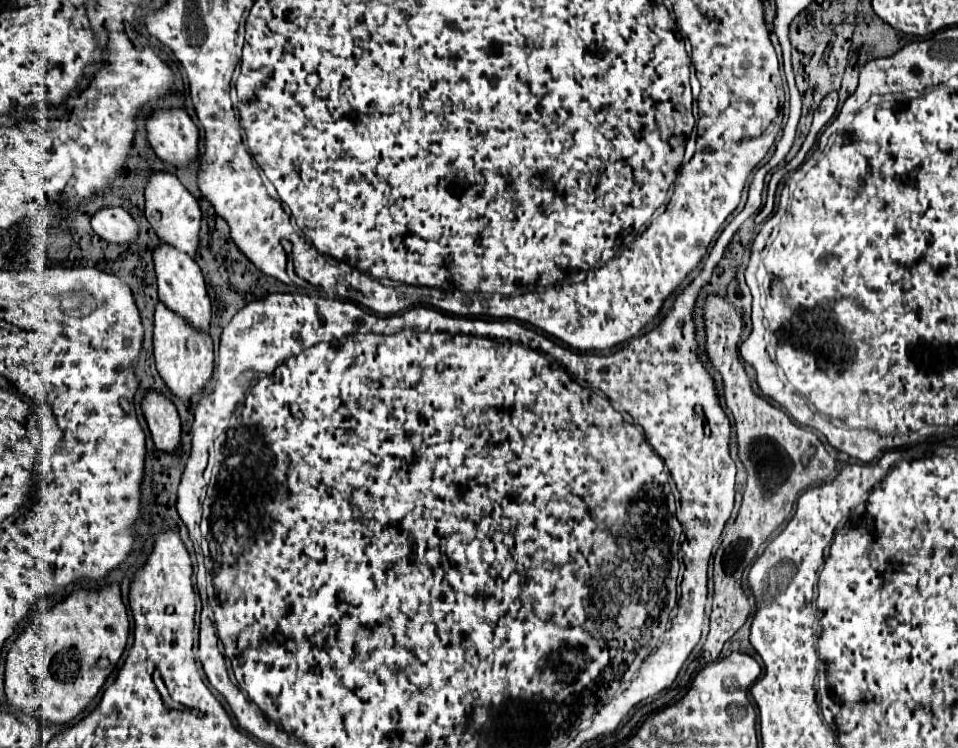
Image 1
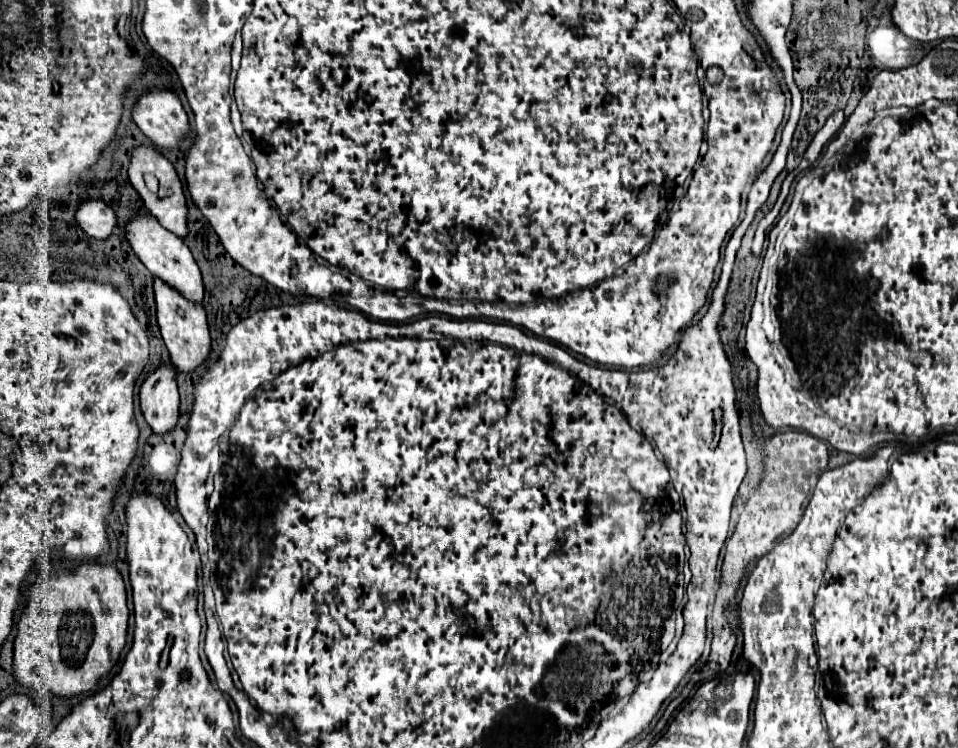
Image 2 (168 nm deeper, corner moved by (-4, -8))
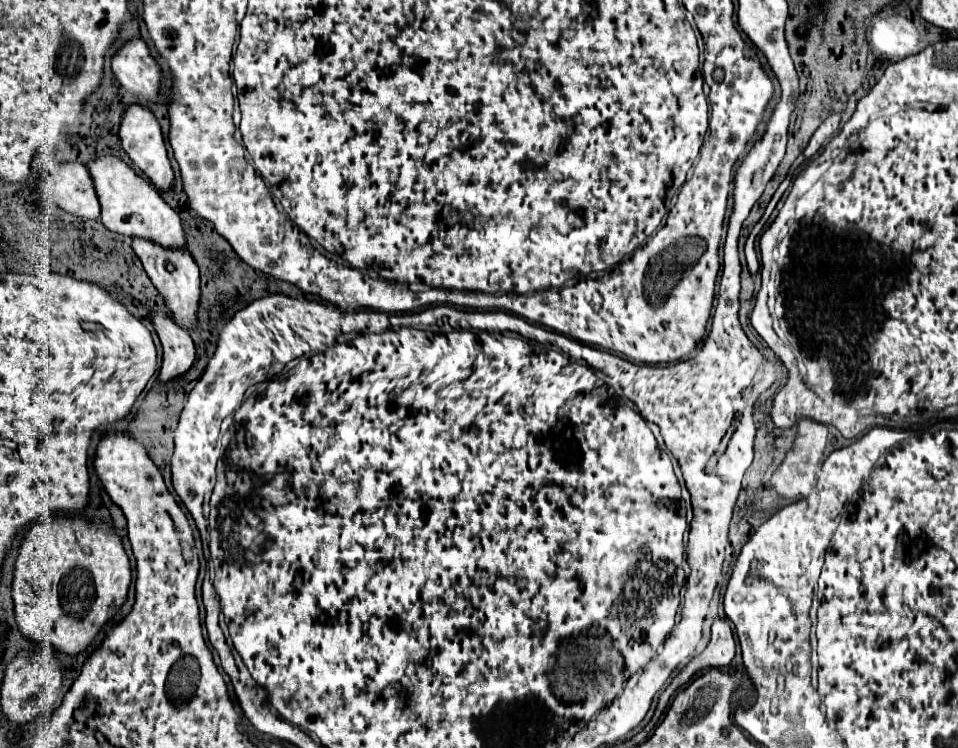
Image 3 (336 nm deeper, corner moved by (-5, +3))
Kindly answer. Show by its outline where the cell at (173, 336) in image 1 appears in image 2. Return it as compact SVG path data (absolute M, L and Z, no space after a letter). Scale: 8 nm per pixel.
M153 277L153 289L155 289L155 303L157 303L157 321L161 327L163 341L171 355L171 363L179 369L179 373L191 373L207 359L209 349L211 349L205 309L203 305L193 303L187 297L183 297L177 289L167 285L159 277Z

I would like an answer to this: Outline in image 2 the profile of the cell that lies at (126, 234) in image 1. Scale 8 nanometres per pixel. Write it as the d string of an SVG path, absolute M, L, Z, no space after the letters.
M101 199L81 201L75 211L75 221L89 237L95 239L109 237L117 225L115 211L109 205L105 205Z

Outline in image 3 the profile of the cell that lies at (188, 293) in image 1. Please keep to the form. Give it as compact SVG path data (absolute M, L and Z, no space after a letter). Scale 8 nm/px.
M114 156L96 158L88 164L88 172L94 180L96 194L100 198L102 224L108 230L128 238L144 238L164 248L170 246L180 246L180 250L188 248L180 216L162 200L162 196L146 178L142 178L132 168L128 168L120 158Z

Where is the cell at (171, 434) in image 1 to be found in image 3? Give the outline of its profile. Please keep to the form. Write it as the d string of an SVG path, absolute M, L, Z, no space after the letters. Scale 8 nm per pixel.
M152 312L152 324L160 336L164 354L162 364L158 370L158 384L170 382L182 374L188 372L188 368L194 362L196 350L190 334L182 330L170 316L164 316L160 312Z

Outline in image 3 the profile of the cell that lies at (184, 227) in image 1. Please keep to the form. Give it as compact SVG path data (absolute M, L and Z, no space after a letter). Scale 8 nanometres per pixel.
M128 106L126 114L122 118L122 126L120 126L120 140L122 140L122 148L128 154L128 158L134 162L134 166L138 170L142 170L148 176L148 180L156 186L156 190L168 192L174 184L174 172L172 172L170 160L168 160L160 124L156 122L154 114L142 106Z

